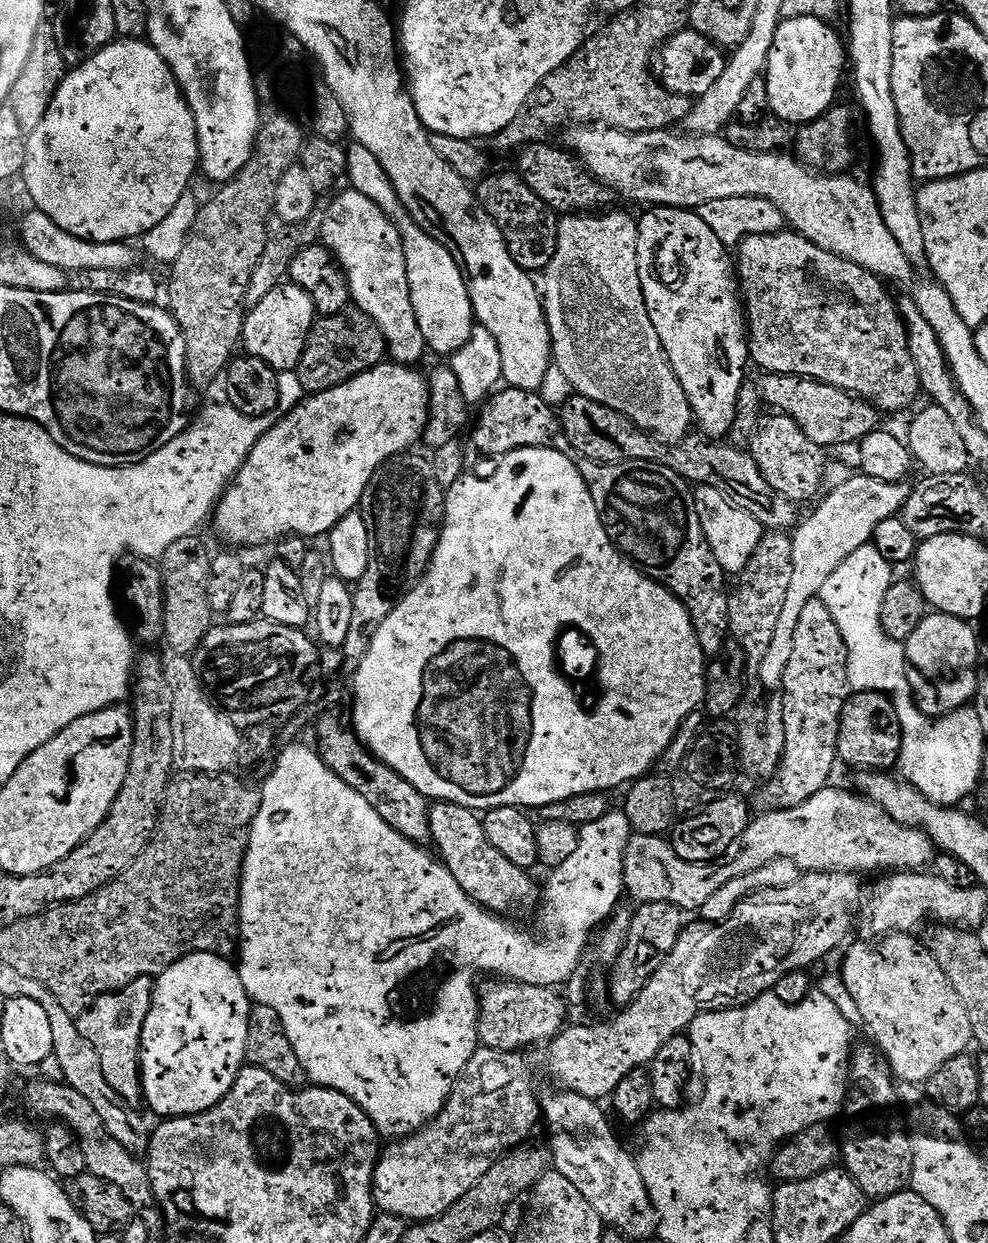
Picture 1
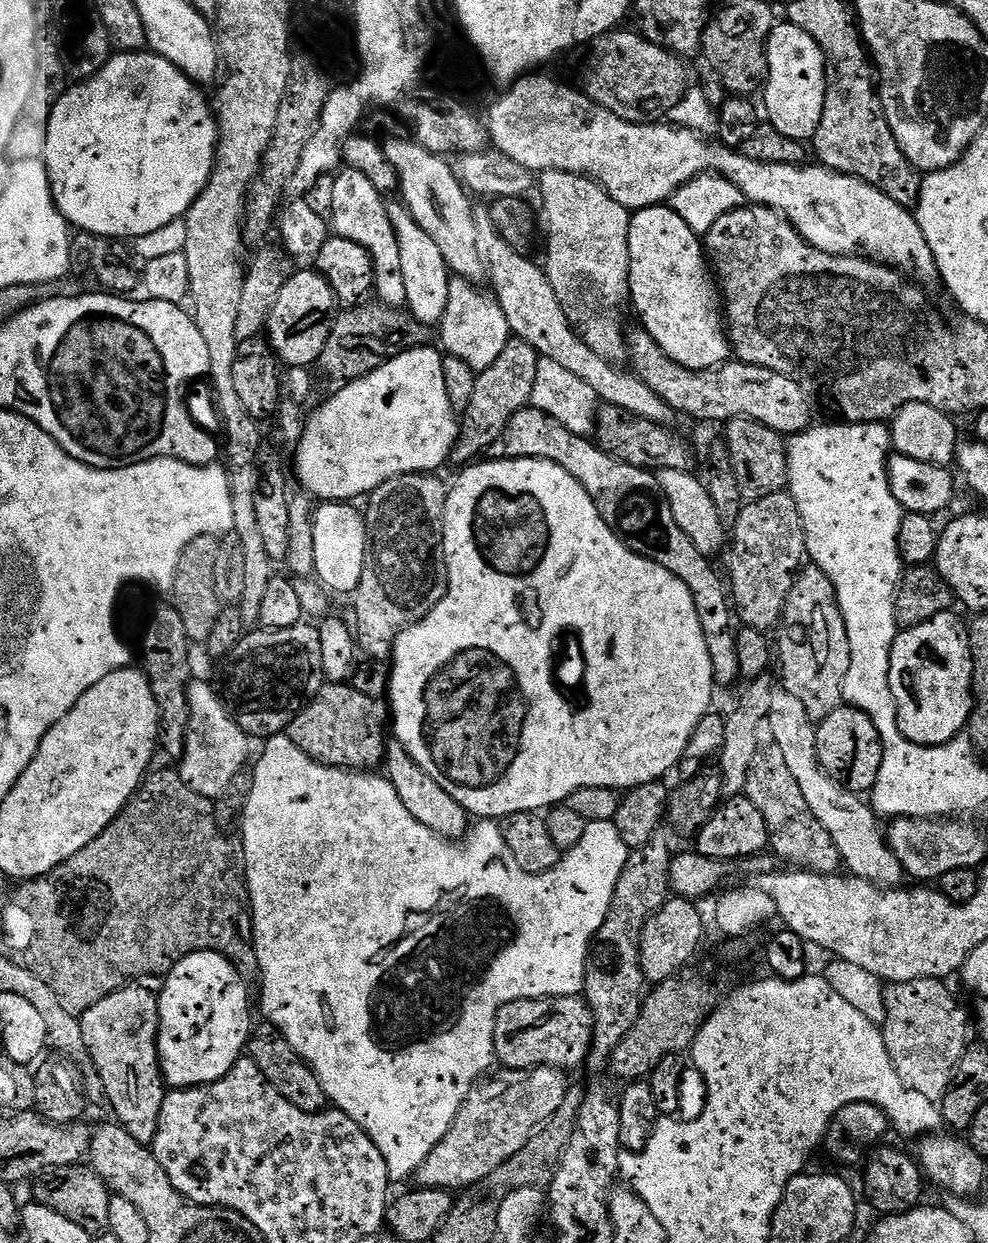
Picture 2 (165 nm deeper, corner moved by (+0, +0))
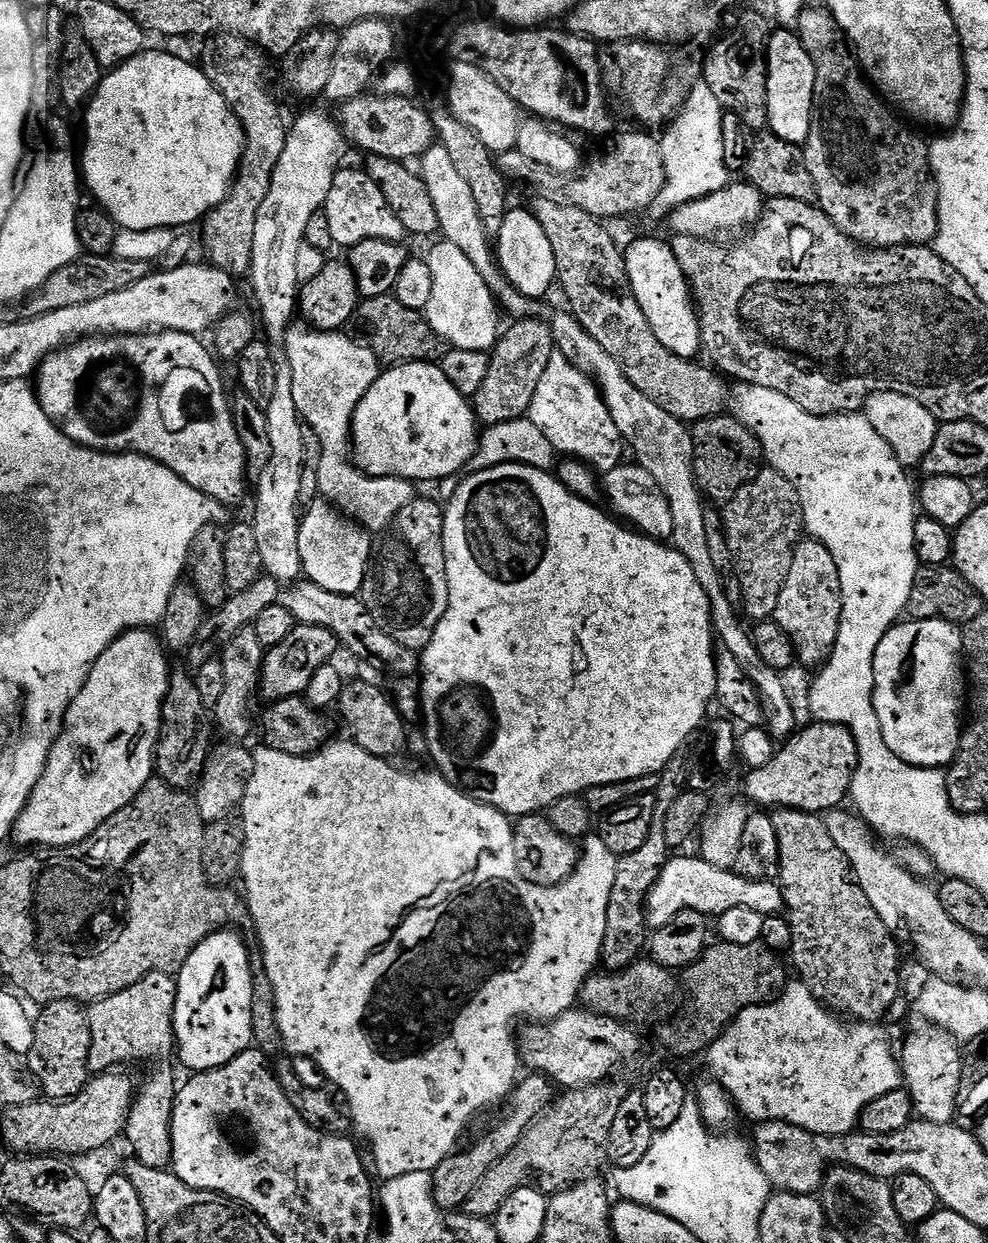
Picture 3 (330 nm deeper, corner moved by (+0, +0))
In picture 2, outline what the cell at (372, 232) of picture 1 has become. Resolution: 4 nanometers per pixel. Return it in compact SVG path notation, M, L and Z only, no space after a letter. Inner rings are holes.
M345 167L334 179L334 206L330 228L335 235L350 238L350 242L358 242L358 246L362 246L370 254L376 275L374 292L375 295L380 295L377 296L379 303L390 308L403 309L408 299L406 282L402 279L402 250L398 250L398 238L390 222L388 204L382 193L374 190L373 184L364 175L358 174L358 170Z

